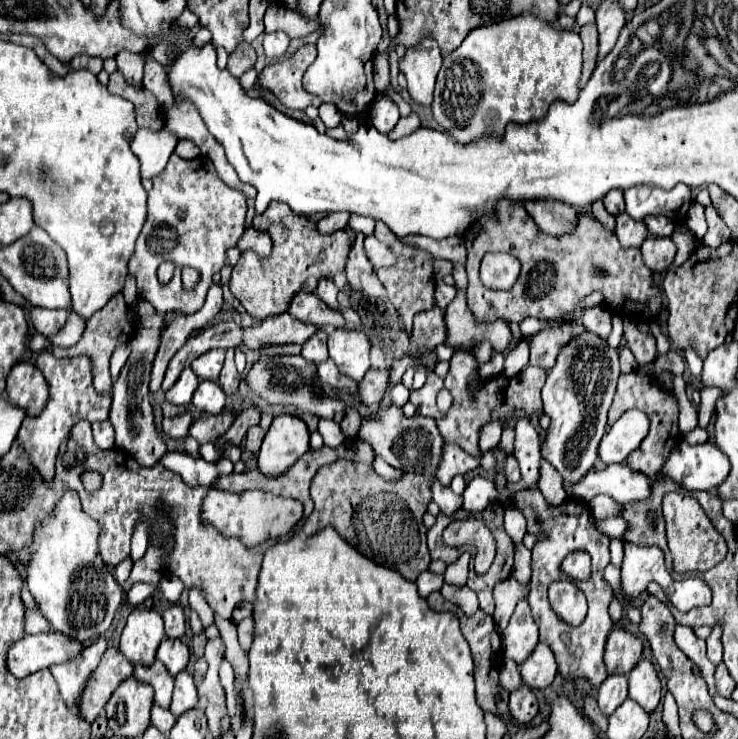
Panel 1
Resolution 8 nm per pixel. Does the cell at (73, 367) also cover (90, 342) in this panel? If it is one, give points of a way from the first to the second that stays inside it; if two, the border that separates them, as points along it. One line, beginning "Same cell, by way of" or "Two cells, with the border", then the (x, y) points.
Two cells, with the border (51, 349), (51, 353), (58, 358), (87, 356), (91, 362), (95, 389), (99, 393), (111, 391)

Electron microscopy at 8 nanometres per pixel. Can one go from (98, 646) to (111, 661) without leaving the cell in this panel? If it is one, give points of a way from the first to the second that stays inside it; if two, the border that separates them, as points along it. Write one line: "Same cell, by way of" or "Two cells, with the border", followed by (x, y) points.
Two cells, with the border (79, 715), (78, 703), (80, 696), (83, 694), (84, 686), (87, 686), (92, 672), (100, 665), (100, 660), (107, 647), (109, 647)

